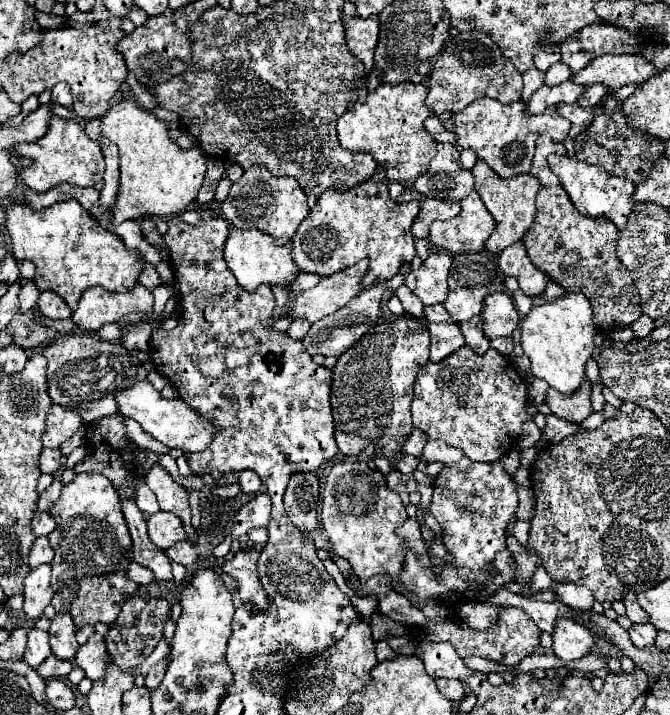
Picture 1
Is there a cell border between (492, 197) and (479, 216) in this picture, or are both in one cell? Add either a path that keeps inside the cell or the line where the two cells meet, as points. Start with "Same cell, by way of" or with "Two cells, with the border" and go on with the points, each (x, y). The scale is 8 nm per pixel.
Two cells, with the border (475, 189), (496, 221), (495, 230), (486, 242), (485, 252)

